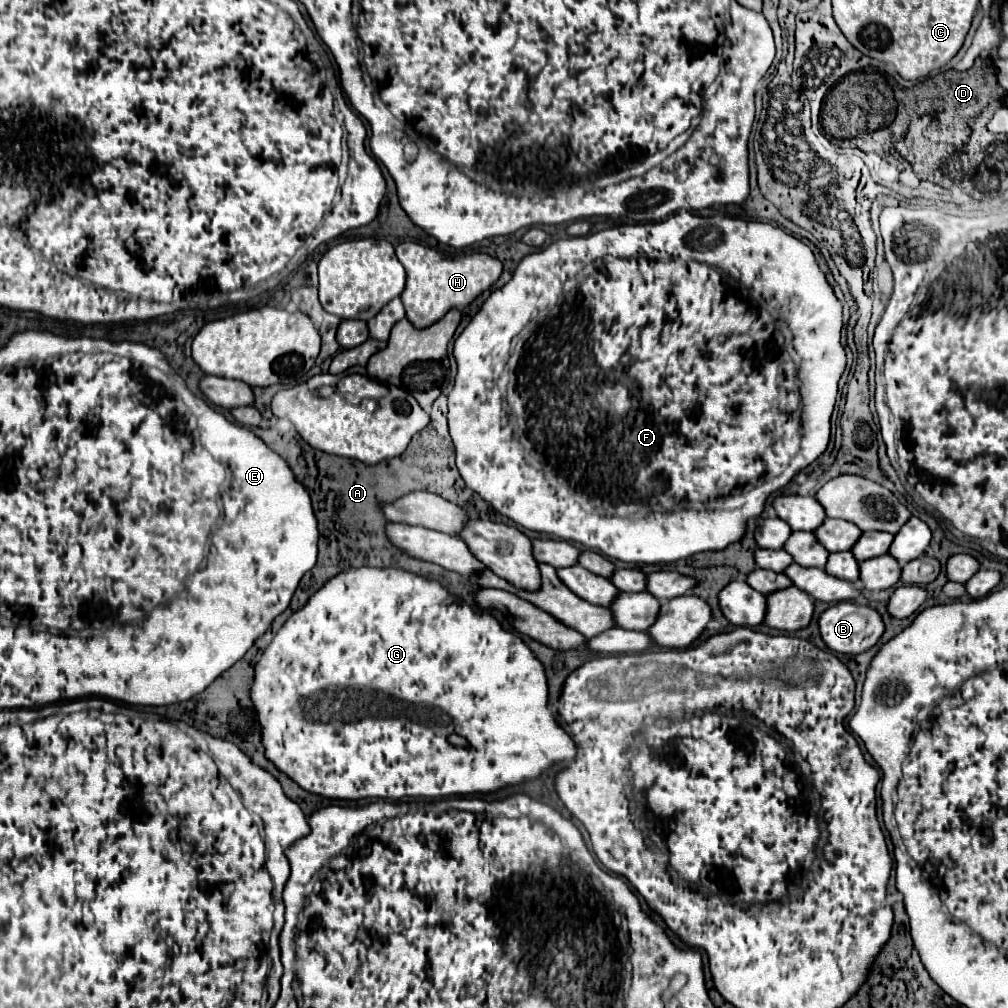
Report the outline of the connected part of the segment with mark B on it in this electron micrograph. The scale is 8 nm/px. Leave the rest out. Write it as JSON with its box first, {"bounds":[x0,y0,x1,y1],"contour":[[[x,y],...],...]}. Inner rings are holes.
{"bounds":[819,602,885,654],"contour":[[[853,602],[833,604],[819,616],[819,632],[821,632],[823,642],[831,650],[841,652],[841,654],[861,654],[861,652],[869,650],[881,638],[883,630],[885,630],[885,626],[881,622],[881,616],[873,608],[859,606]]]}

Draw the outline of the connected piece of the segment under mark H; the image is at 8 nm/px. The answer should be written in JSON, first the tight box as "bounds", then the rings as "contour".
{"bounds":[395,242,503,328],"contour":[[[403,242],[395,248],[399,262],[407,272],[407,286],[401,292],[401,300],[407,312],[407,318],[417,328],[427,328],[441,320],[451,308],[469,306],[481,292],[485,292],[503,272],[503,264],[489,254],[469,254],[463,258],[443,258],[441,252],[415,244]]]}

